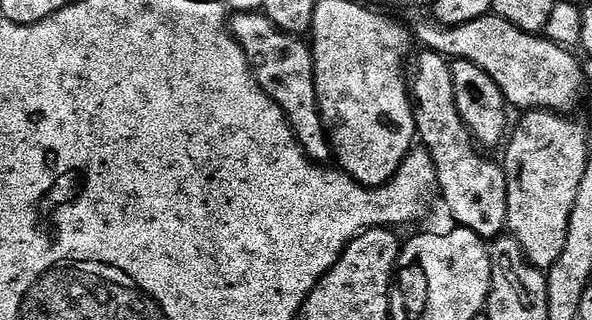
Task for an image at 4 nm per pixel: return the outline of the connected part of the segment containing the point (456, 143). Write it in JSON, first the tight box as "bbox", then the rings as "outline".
{"bbox":[410,52,508,242],"outline":[[[436,52],[421,53],[416,69],[410,72],[416,135],[434,162],[436,187],[439,195],[444,195],[444,204],[456,219],[453,221],[459,227],[474,230],[485,242],[491,242],[505,235],[508,227],[508,179],[497,161],[495,164],[484,157],[487,155],[474,143],[471,130],[462,122],[462,114],[458,114],[451,63]]]}

